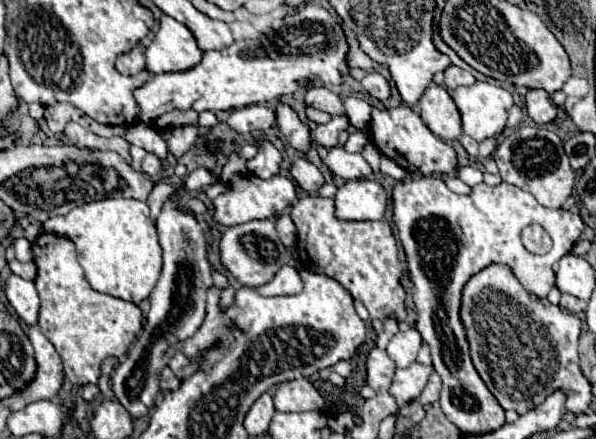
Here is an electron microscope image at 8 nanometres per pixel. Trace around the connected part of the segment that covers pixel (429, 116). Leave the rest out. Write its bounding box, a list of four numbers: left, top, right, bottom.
[418,83,462,141]

